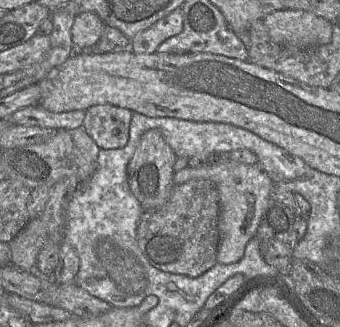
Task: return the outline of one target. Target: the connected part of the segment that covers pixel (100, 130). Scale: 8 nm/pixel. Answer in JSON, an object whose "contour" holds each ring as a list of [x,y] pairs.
{"contour":[[[95,105],[86,110],[82,127],[100,149],[116,149],[128,142],[131,119],[128,109]]]}

